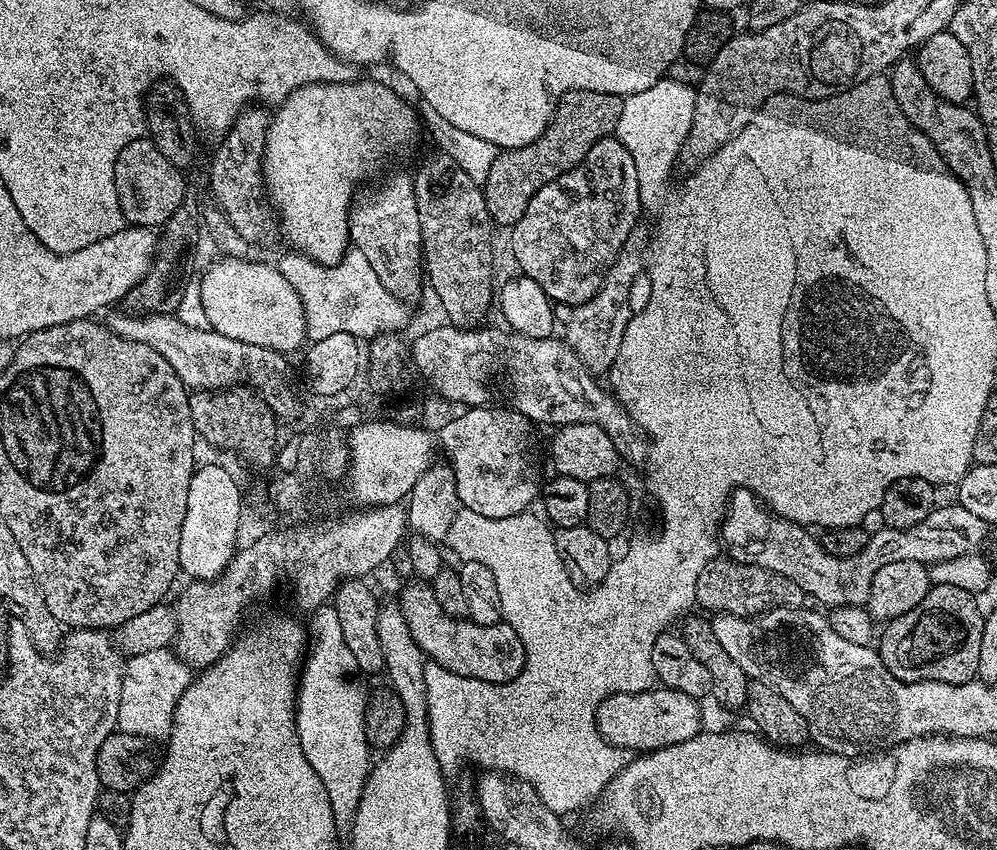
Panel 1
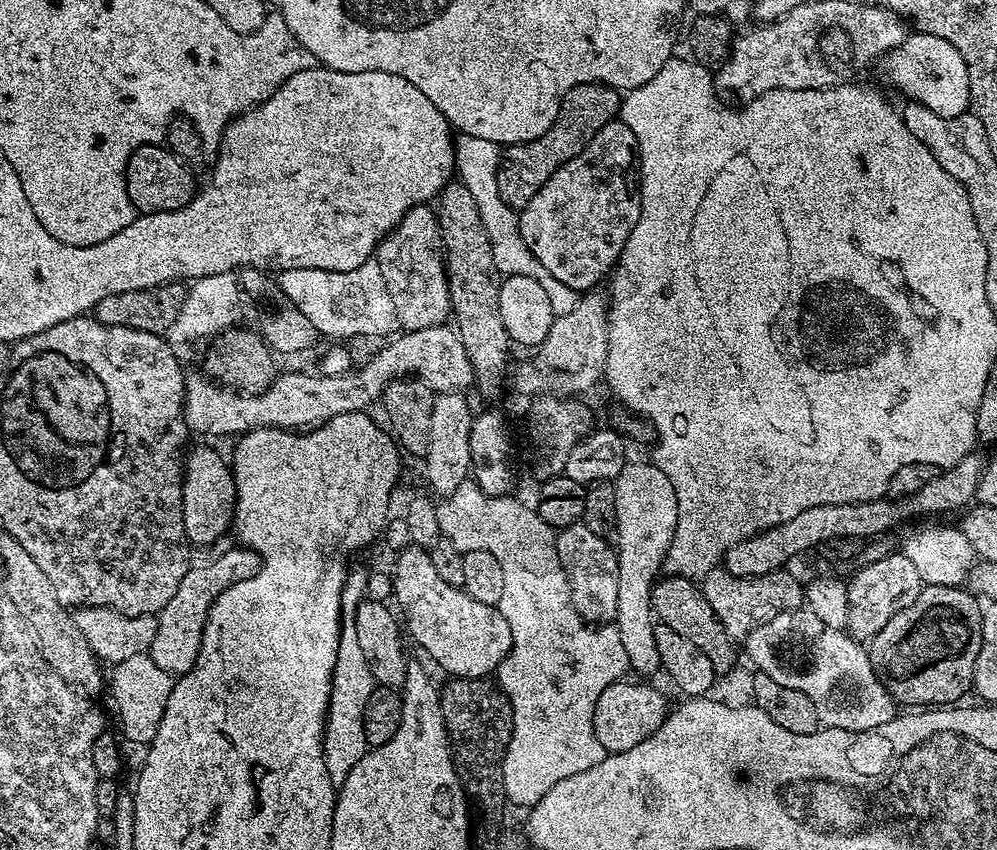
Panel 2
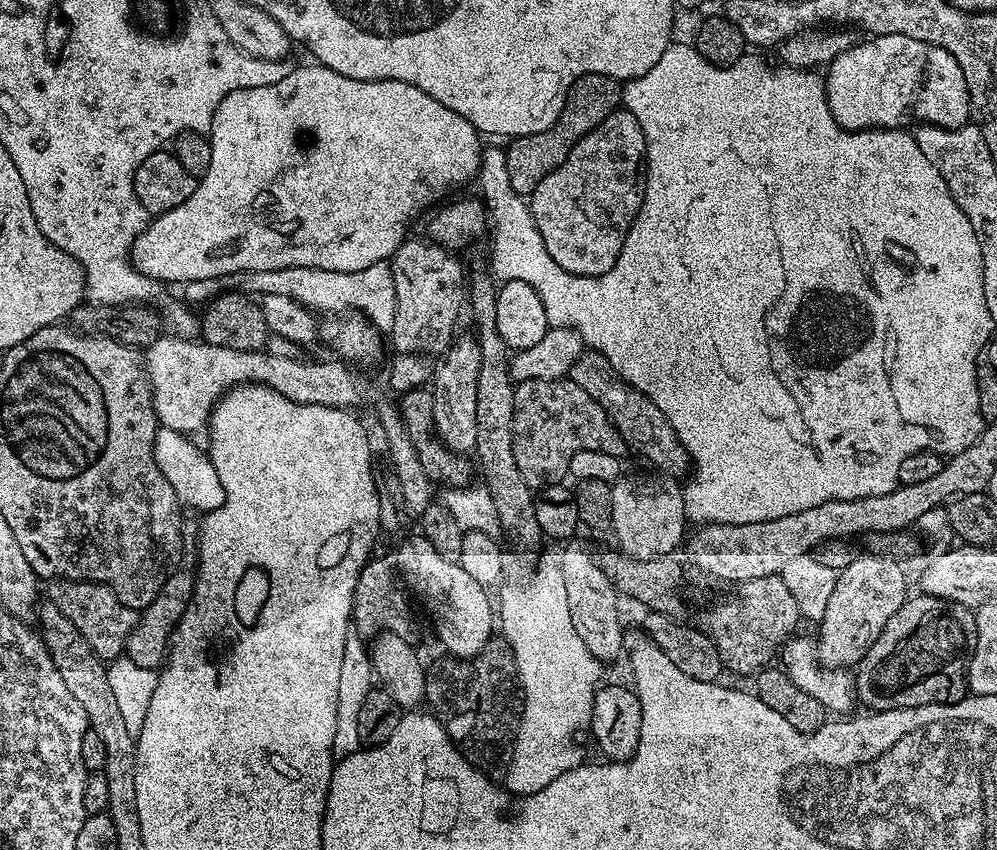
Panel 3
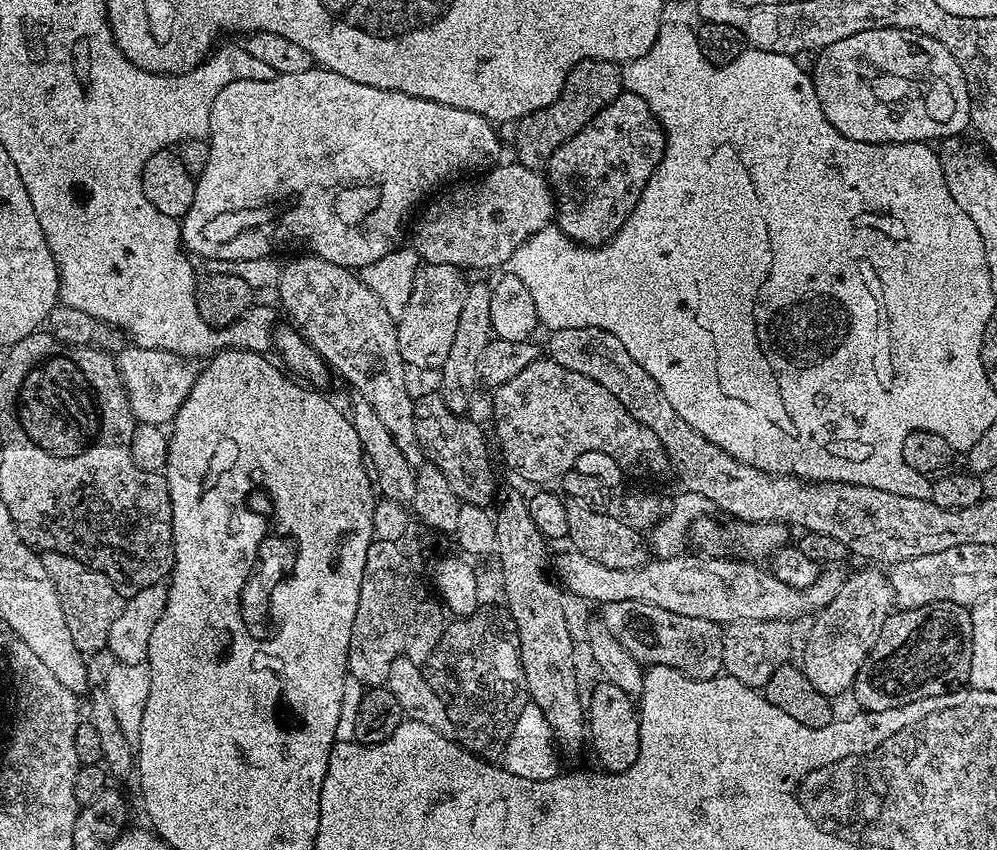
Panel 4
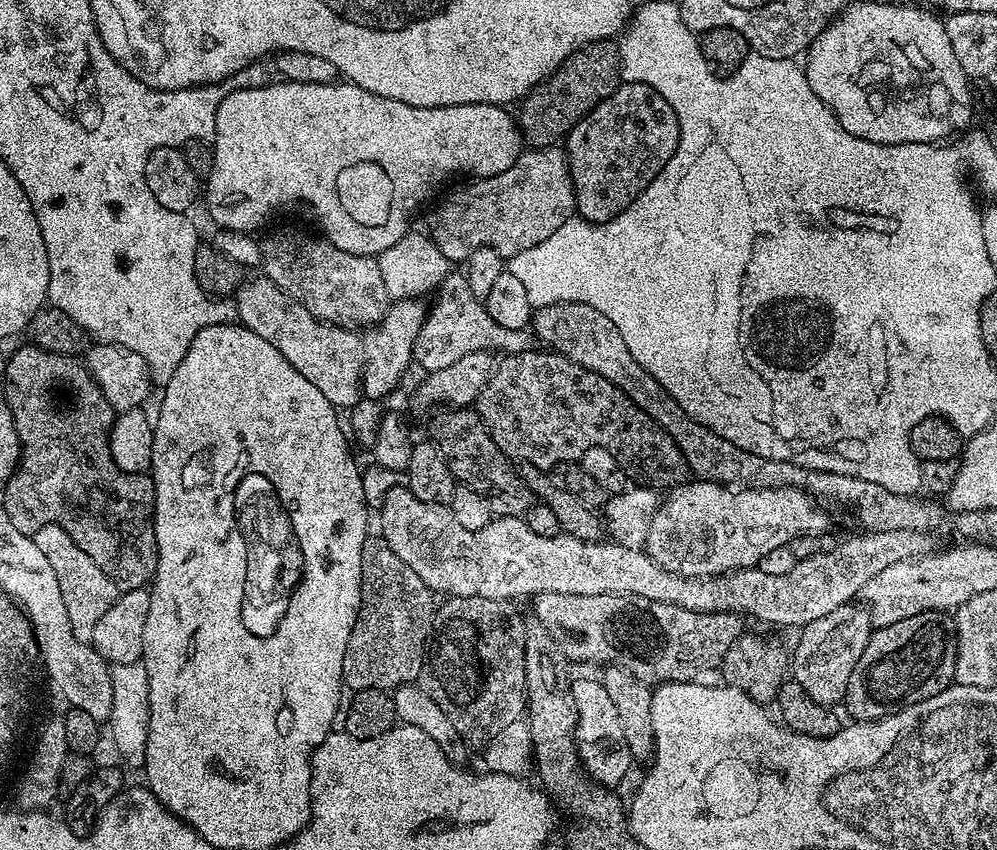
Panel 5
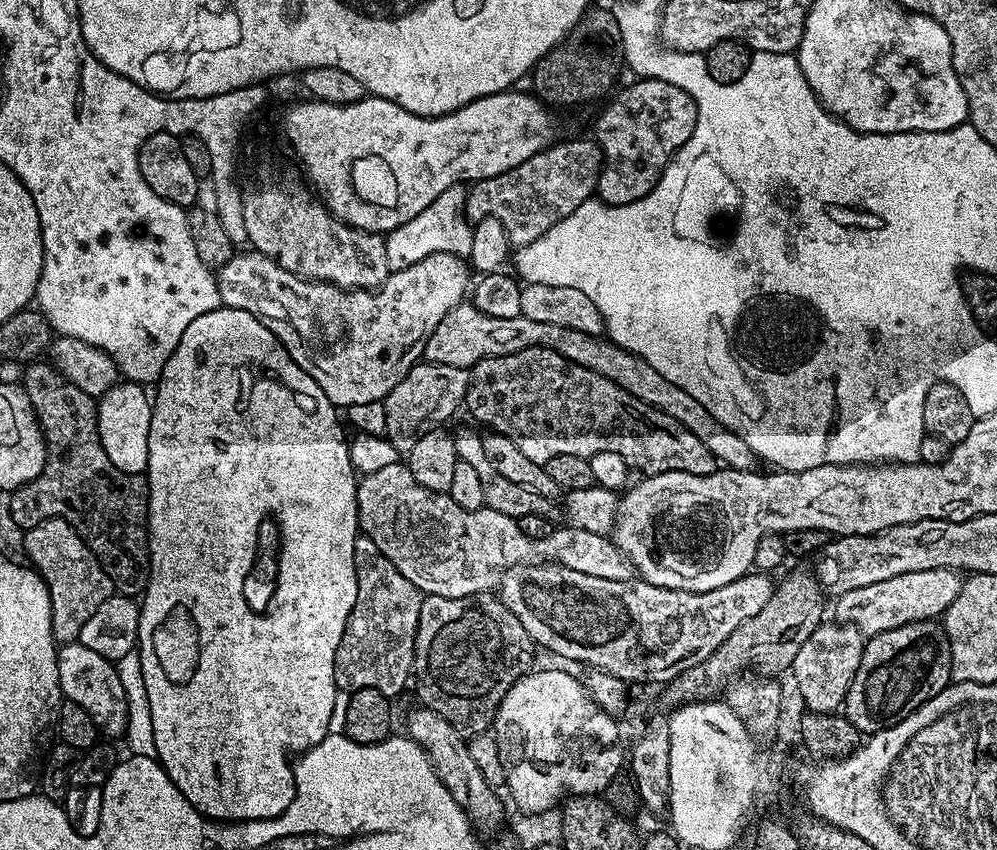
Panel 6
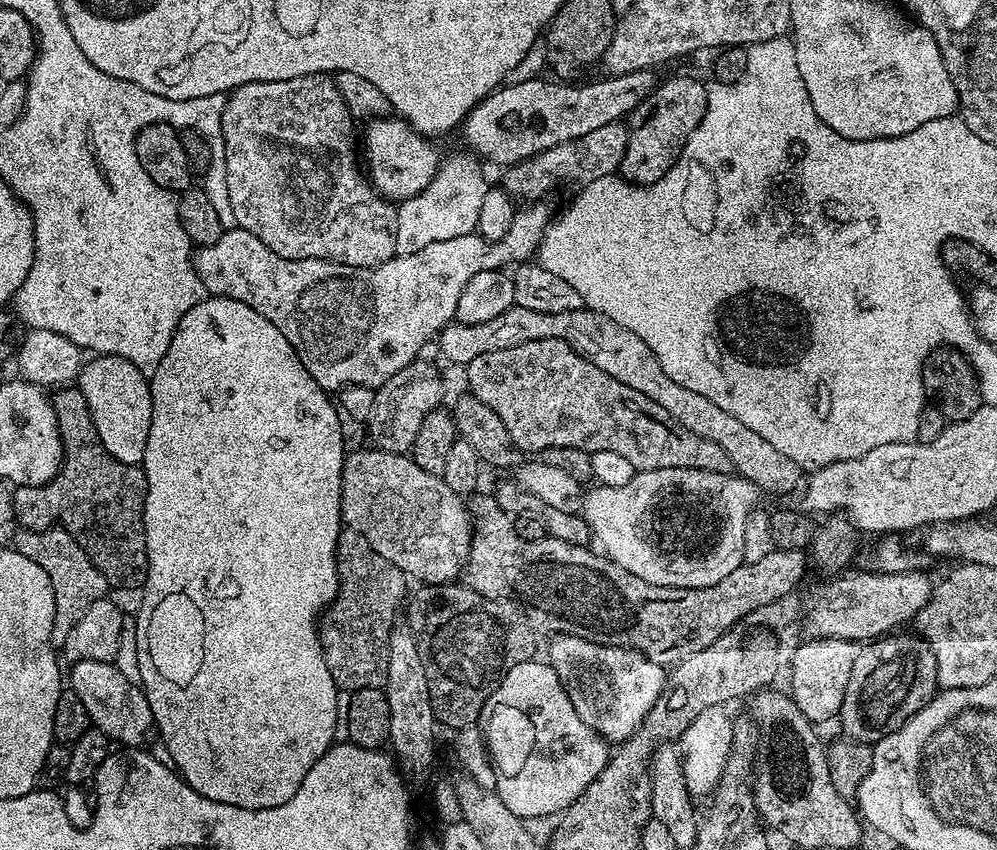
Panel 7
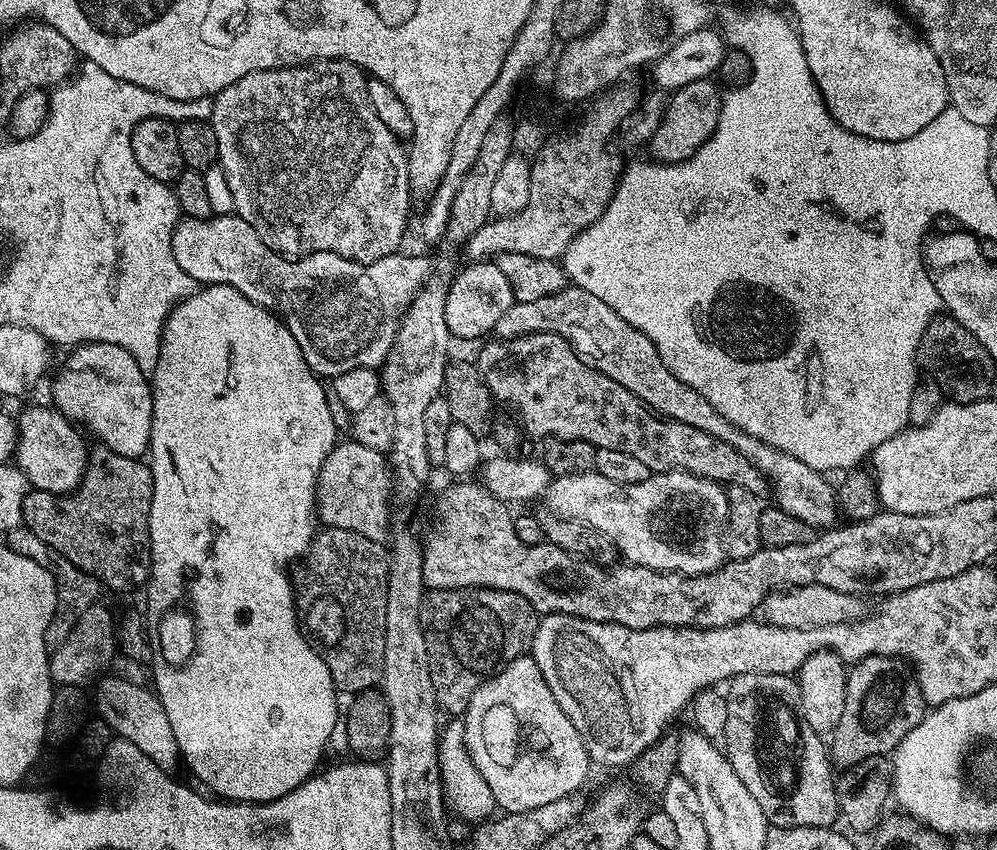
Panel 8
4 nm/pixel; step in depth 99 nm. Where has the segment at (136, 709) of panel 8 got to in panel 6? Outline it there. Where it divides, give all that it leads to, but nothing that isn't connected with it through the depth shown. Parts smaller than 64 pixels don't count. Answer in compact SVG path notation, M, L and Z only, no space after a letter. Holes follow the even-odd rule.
M79 641L61 645L57 651L56 662L61 695L81 706L93 719L99 733L121 737L125 730L128 711L125 691L122 682L119 681L115 663L82 646Z

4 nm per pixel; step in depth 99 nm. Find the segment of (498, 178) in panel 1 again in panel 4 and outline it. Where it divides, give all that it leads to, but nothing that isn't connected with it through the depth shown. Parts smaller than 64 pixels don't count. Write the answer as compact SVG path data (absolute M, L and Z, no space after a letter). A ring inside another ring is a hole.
M610 60L578 62L578 66L574 66L574 70L570 70L558 98L549 108L543 108L515 121L515 159L518 163L527 168L543 169L547 165L548 159L554 154L554 150L558 150L558 146L562 146L562 142L574 138L574 134L578 134L578 130L582 130L582 126L586 126L586 122L590 122L590 118L594 118L594 114L598 114L598 110L602 110L607 104L614 102L614 98L620 96L622 91L621 71L621 65Z

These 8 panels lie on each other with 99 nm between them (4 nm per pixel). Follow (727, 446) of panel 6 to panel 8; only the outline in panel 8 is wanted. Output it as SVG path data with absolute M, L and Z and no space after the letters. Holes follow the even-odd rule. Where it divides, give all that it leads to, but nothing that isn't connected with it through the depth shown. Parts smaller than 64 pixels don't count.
M569 286L558 294L550 294L546 298L537 298L535 302L514 302L502 318L498 318L494 329L495 335L502 340L513 340L535 332L549 332L564 336L569 346L582 358L582 362L591 368L597 368L606 378L614 378L618 386L626 386L630 394L642 398L647 408L669 420L686 422L686 426L694 426L698 430L706 430L706 434L714 434L714 438L722 438L742 458L746 458L764 475L770 485L771 495L776 495L775 507L794 514L794 518L802 518L812 528L828 530L837 523L838 497L833 481L827 475L810 466L806 462L798 462L785 452L779 452L774 446L746 434L733 426L698 390L690 390L686 382L678 382L674 374L662 362L654 342L642 334L626 318L614 314L602 298L590 294L590 290ZM836 520L836 521L835 521Z

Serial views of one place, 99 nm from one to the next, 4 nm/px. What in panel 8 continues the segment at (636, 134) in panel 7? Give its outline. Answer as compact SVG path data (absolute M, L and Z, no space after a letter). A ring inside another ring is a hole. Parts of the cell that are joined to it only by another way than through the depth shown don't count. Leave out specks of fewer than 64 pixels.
M711 79L690 82L690 86L682 86L671 93L668 109L664 111L658 130L654 130L650 141L653 161L662 164L677 164L689 160L702 145L714 134L720 117L720 101L722 92Z

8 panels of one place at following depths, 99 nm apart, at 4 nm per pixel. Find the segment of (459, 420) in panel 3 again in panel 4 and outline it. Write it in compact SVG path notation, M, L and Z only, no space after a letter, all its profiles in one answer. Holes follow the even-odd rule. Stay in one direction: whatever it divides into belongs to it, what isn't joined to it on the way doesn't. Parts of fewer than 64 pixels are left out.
M469 283L466 306L462 306L462 314L458 317L458 330L454 332L454 343L450 346L450 354L446 362L438 369L438 376L444 383L442 395L451 412L467 413L468 395L478 388L482 350L486 350L488 343L494 339L490 322L491 293L492 289L487 283L485 285Z

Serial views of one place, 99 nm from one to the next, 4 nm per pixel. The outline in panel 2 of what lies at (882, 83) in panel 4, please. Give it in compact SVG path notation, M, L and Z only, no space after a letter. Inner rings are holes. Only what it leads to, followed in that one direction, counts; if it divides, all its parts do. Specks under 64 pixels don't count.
M913 31L905 35L897 48L891 48L883 57L884 72L888 80L909 101L934 110L942 118L965 115L970 108L970 78L962 54L946 42L946 38L934 38L934 34Z

